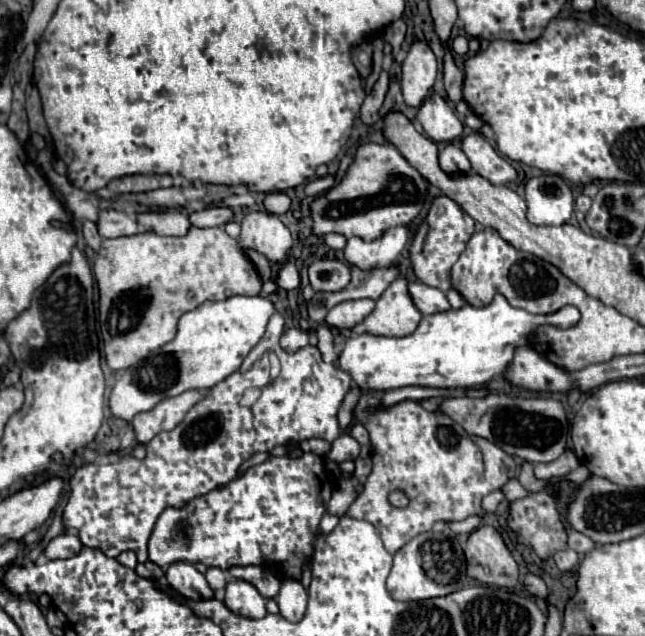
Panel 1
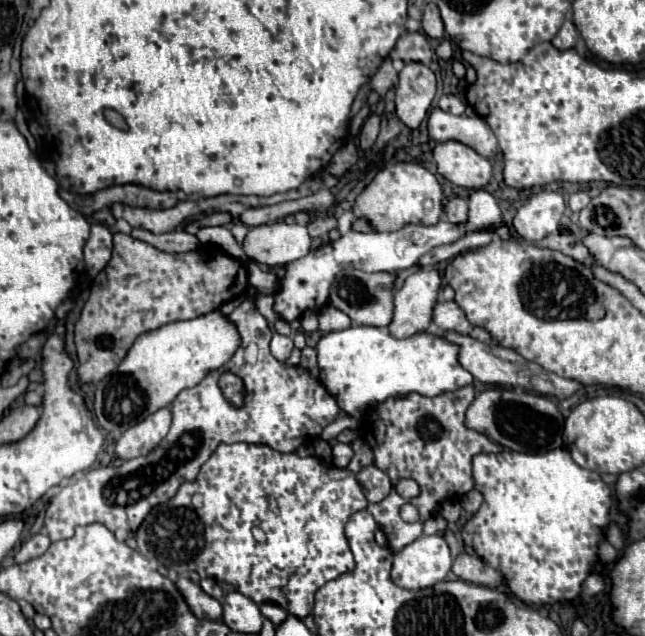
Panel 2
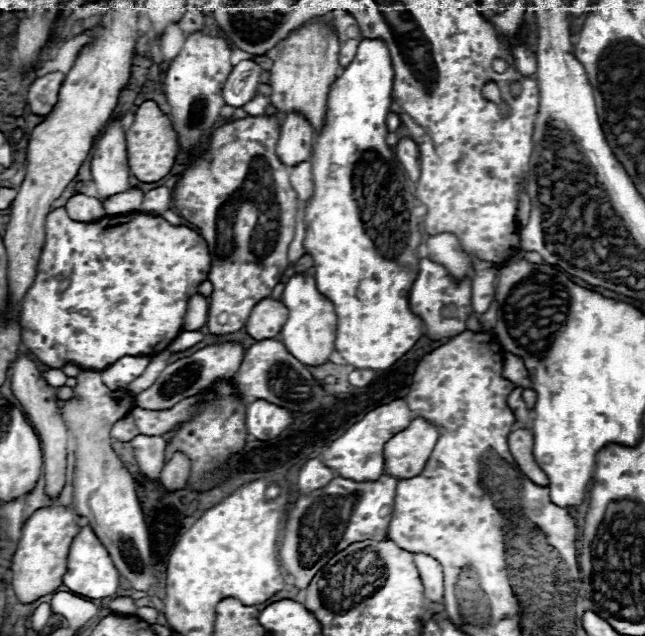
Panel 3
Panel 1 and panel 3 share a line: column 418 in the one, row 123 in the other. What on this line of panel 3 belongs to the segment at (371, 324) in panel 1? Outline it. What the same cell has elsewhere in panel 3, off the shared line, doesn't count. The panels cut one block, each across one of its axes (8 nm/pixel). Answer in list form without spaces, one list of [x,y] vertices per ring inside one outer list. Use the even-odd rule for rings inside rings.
[[[332,12],[310,20],[290,32],[284,38],[284,48],[282,52],[274,58],[272,68],[270,68],[270,86],[272,94],[270,100],[280,112],[302,112],[308,122],[314,126],[318,132],[324,122],[324,112],[326,112],[326,100],[328,100],[328,90],[336,80],[336,74],[340,70],[338,64],[338,34],[336,30],[328,24]]]

